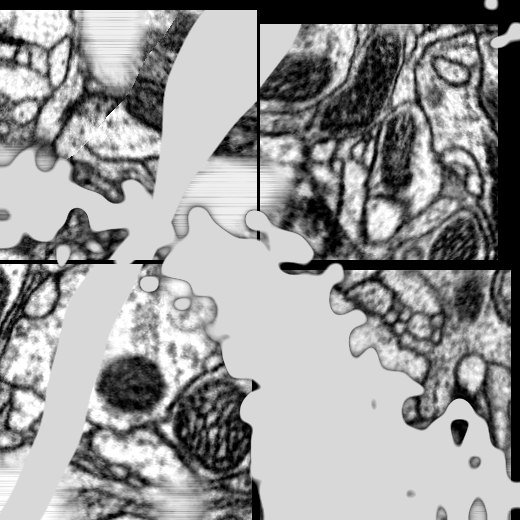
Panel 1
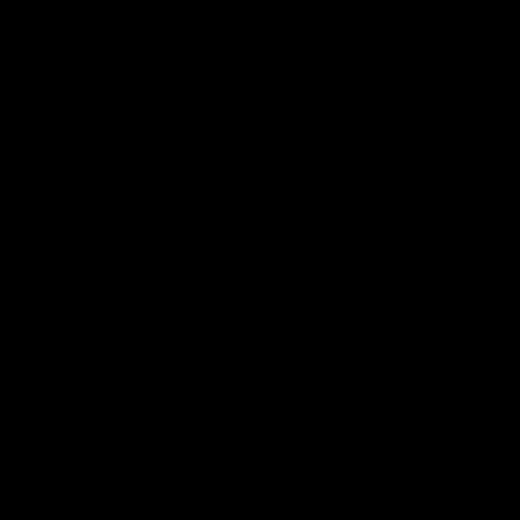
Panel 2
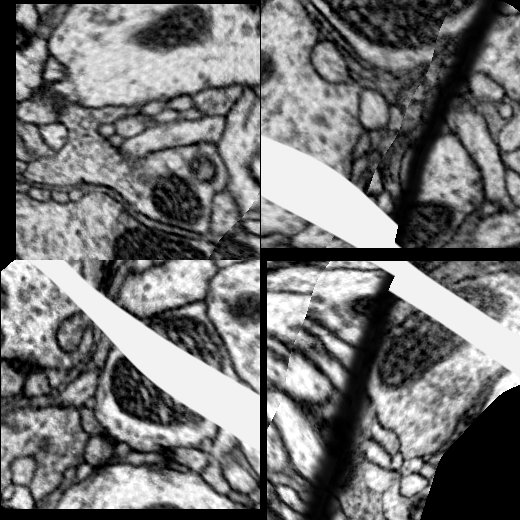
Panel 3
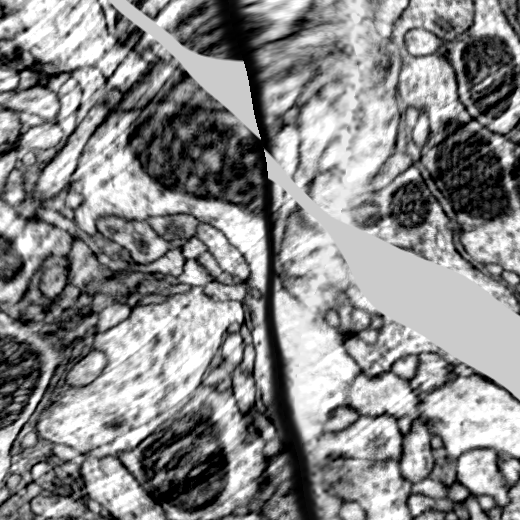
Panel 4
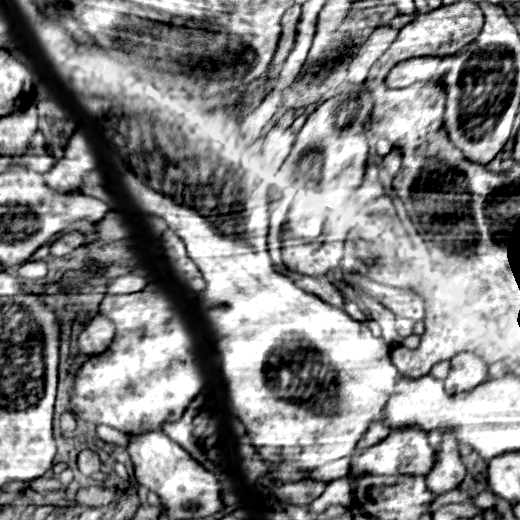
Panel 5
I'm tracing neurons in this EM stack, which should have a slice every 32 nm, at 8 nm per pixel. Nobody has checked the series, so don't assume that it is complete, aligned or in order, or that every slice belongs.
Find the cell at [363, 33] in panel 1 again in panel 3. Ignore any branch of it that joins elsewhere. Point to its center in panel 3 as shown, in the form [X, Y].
[389, 443]

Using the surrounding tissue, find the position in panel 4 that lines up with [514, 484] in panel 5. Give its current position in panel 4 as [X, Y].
[482, 477]

